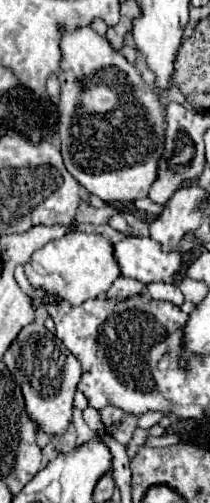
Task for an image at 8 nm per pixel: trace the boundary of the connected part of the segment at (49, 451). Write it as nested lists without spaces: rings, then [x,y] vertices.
[[[67,428],[67,432],[51,436],[49,444],[43,448],[43,464],[47,464],[49,458],[57,456],[59,452],[73,450],[73,446],[77,446],[77,442],[75,442],[75,428]]]

